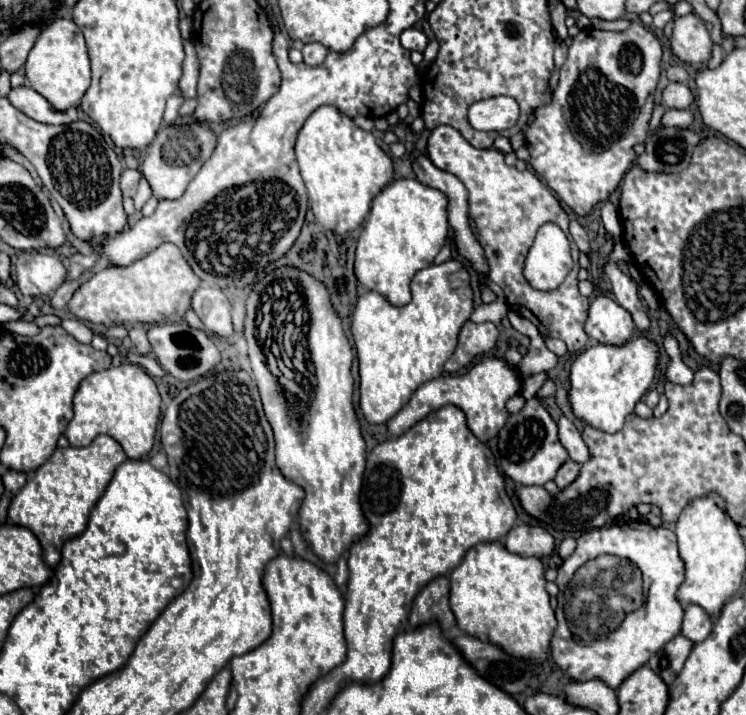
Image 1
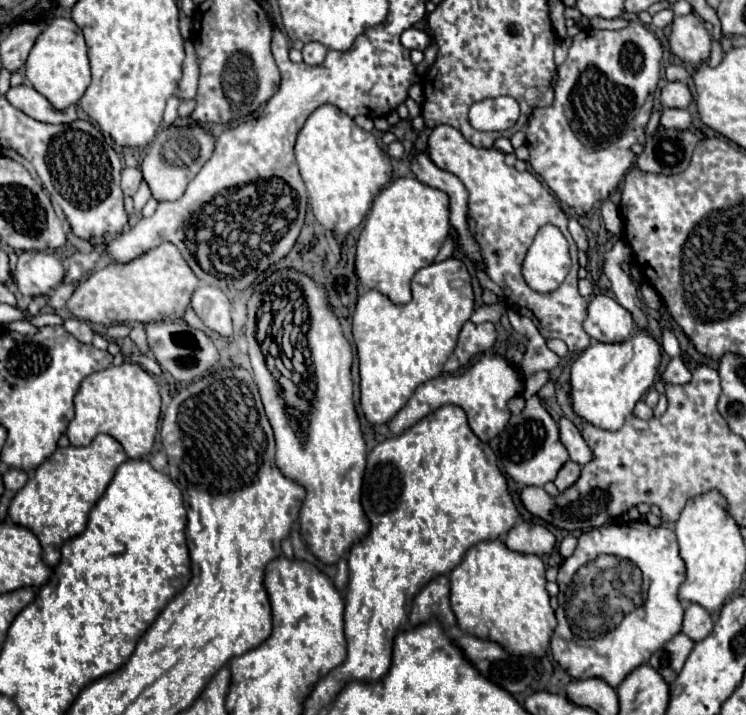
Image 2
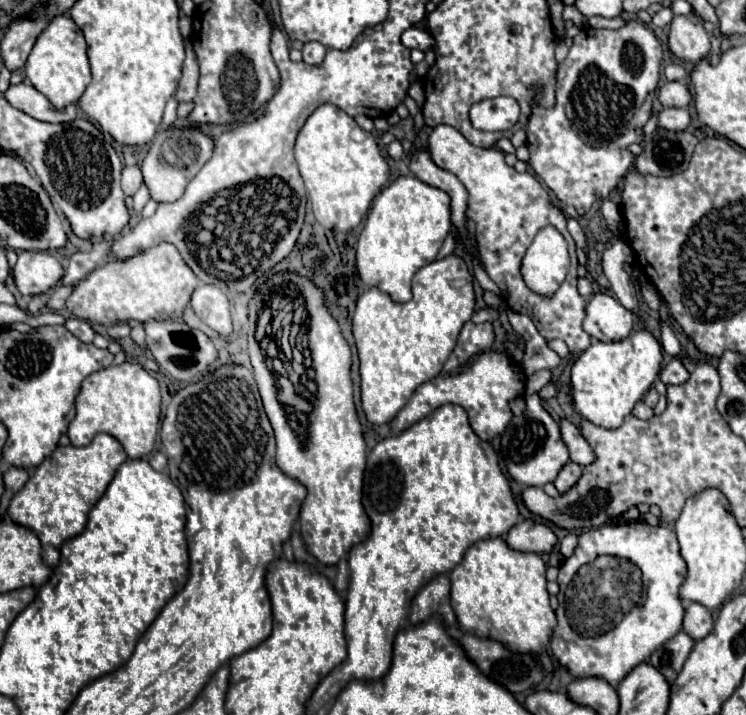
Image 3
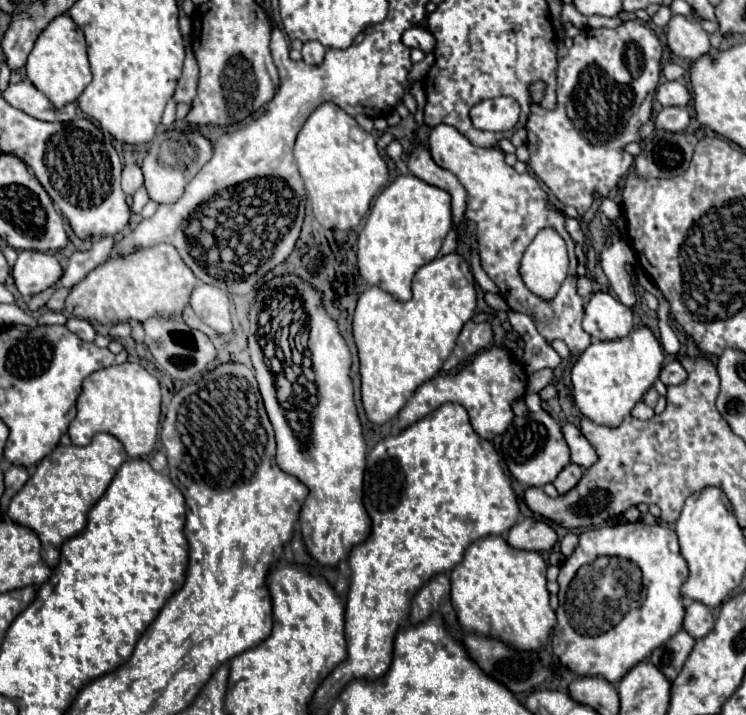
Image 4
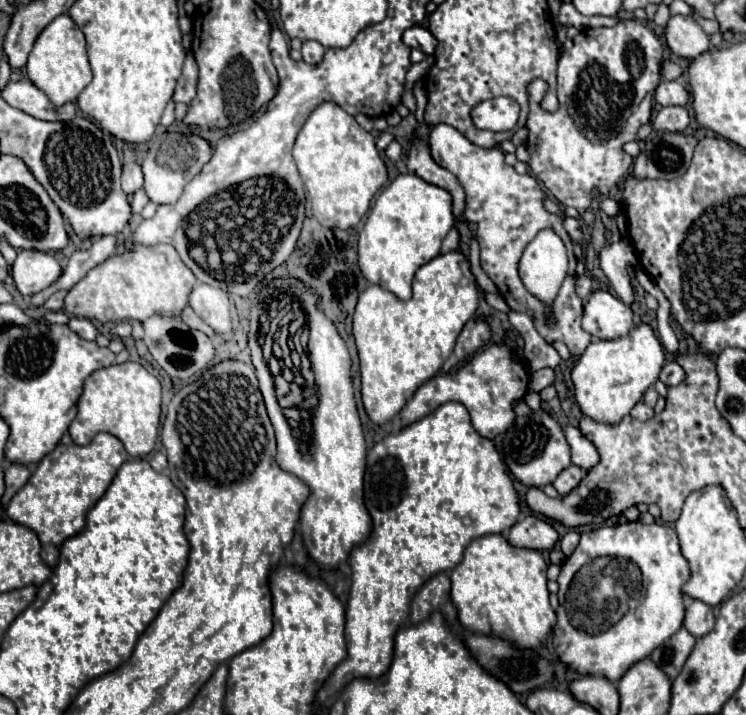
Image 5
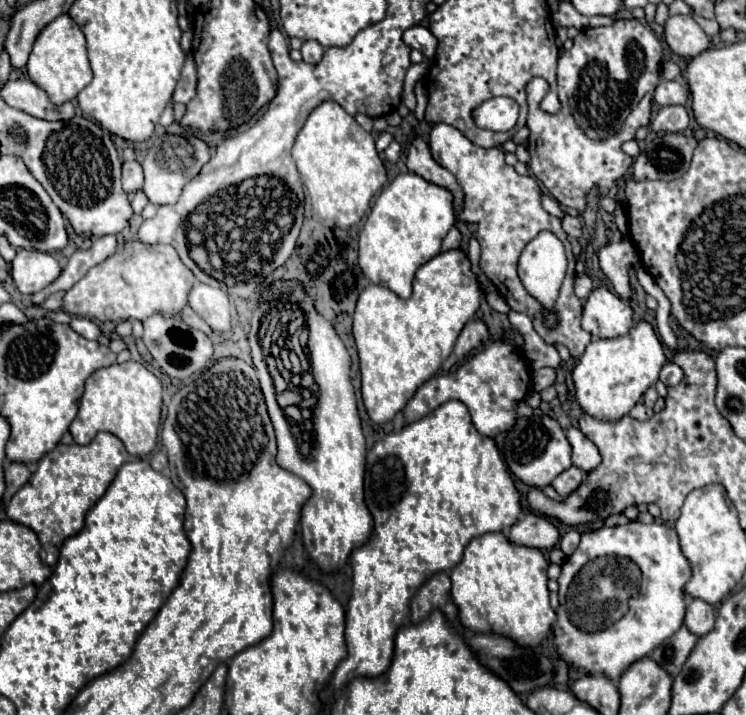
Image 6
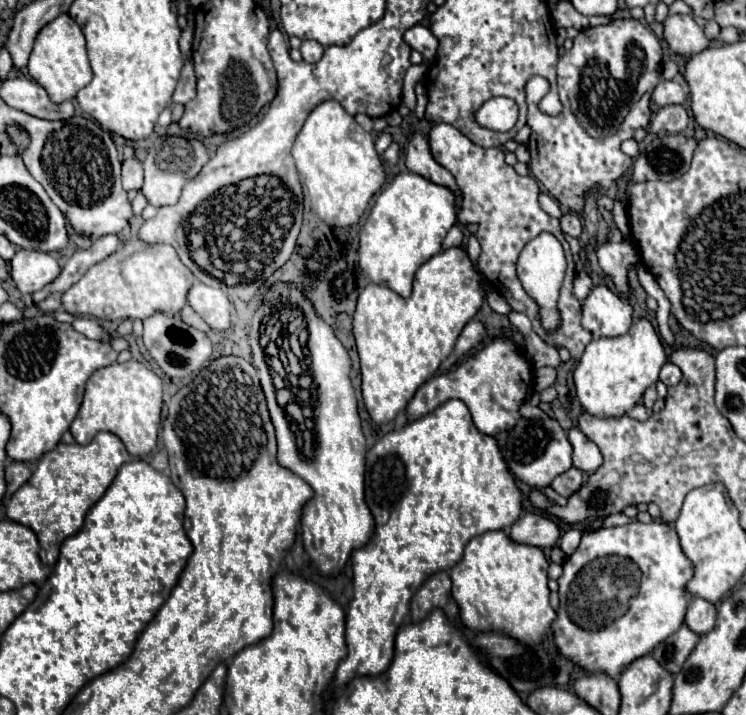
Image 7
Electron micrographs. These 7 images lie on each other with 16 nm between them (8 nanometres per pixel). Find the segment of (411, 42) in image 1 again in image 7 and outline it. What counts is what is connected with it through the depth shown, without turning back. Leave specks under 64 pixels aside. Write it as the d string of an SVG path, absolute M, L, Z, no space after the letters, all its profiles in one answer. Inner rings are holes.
M416 24L412 28L408 28L404 32L404 42L412 48L418 50L426 62L432 62L436 56L436 48L438 48L438 40L436 36L422 24Z

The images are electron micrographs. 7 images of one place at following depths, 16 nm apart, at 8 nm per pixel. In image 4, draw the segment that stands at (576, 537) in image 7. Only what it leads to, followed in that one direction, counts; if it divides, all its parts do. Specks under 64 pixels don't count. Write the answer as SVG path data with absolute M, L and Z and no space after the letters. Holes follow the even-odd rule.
M566 534L564 538L562 538L562 542L560 542L560 552L568 558L572 552L574 552L574 548L576 548L576 544L578 544L578 536L576 534Z

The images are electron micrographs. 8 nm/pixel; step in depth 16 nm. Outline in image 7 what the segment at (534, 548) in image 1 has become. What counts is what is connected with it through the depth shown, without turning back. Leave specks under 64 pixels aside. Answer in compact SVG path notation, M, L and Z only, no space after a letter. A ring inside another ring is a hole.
M524 514L512 528L508 538L516 544L528 544L536 548L552 548L560 538L558 526L544 516L538 514Z

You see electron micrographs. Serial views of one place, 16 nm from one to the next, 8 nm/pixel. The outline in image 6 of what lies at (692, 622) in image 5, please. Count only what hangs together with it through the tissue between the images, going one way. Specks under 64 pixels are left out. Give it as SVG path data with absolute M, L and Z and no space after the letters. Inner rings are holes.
M694 598L688 608L686 608L686 618L684 618L684 626L694 634L694 636L704 636L714 628L716 622L716 614L714 614L714 606L706 604L704 600Z

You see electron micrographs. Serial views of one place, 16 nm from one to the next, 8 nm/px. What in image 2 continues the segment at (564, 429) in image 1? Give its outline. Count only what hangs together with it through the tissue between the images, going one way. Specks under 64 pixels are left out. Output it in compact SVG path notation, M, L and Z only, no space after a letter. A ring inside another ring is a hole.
M564 416L560 418L558 426L560 426L560 440L566 446L570 458L574 462L578 462L578 464L586 464L592 458L592 452L590 452L588 444L584 442L580 430L568 418L564 418Z

